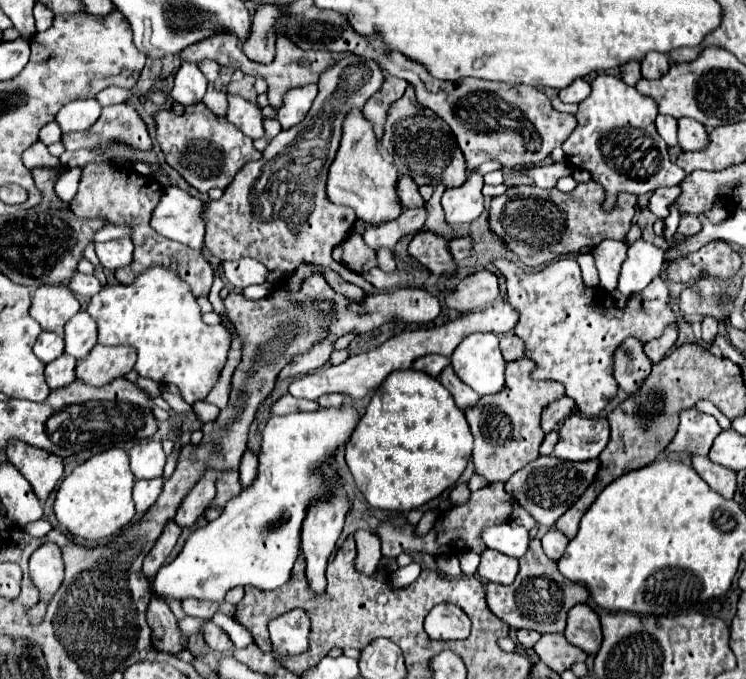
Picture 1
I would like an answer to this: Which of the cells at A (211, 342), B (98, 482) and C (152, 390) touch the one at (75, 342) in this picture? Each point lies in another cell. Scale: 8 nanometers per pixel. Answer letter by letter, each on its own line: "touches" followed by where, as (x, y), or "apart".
A: touches (94, 321)
B: apart
C: apart

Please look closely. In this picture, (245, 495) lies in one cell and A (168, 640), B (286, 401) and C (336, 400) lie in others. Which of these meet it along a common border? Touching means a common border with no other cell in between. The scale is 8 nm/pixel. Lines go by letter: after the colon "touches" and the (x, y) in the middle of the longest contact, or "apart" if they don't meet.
A: touches (158, 595)
B: touches (296, 412)
C: touches (330, 407)

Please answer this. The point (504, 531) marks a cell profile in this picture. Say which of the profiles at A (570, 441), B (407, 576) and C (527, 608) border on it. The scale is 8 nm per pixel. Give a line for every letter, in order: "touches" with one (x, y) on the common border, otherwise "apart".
A: apart
B: apart
C: touches (527, 549)

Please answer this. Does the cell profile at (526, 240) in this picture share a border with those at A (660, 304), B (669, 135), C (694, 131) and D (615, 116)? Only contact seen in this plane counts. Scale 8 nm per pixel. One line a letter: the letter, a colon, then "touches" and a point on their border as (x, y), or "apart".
A: touches (555, 260)
B: apart
C: apart
D: touches (615, 197)

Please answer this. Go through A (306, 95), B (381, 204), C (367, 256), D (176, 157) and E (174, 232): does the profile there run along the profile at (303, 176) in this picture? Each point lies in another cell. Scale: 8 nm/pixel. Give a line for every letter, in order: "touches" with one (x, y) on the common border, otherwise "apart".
A: touches (308, 110)
B: touches (330, 166)
C: touches (350, 269)
D: touches (240, 170)
E: touches (205, 225)

